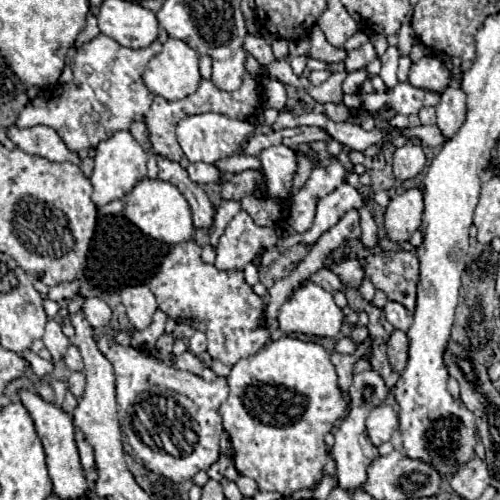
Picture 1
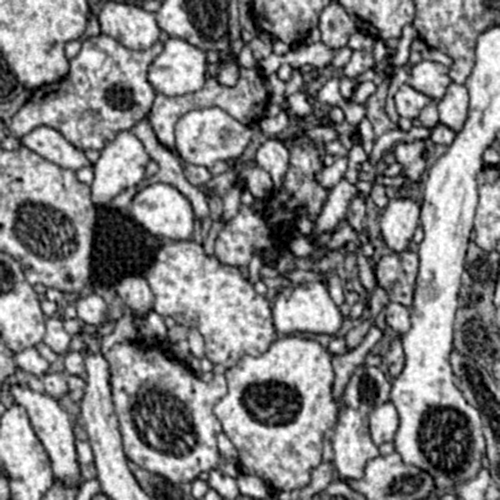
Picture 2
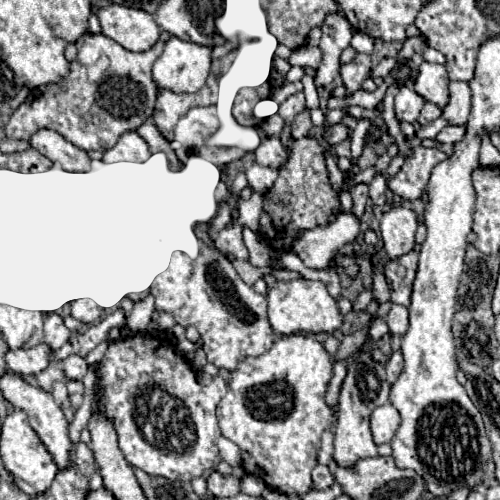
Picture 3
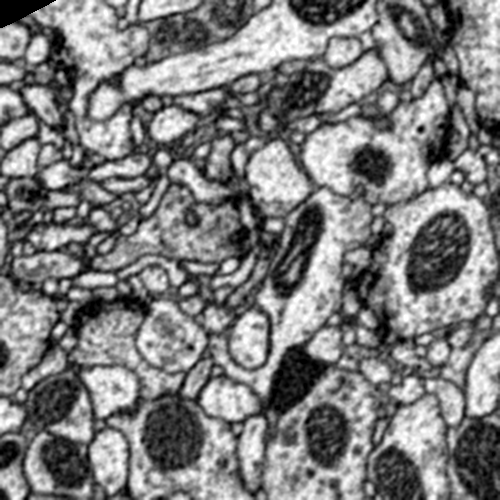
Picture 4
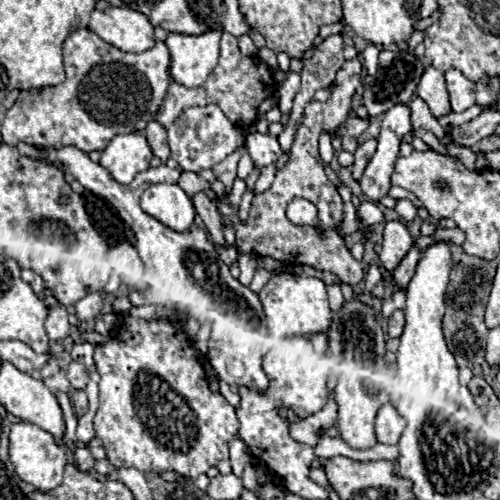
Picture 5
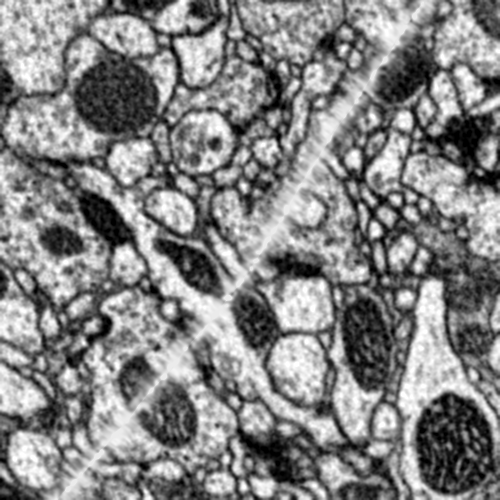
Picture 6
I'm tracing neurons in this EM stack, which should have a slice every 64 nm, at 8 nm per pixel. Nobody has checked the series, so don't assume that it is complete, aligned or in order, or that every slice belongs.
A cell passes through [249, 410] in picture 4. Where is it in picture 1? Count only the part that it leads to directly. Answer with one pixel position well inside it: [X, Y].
[121, 162]

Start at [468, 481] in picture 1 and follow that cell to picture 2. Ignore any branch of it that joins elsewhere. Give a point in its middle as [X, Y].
[473, 492]

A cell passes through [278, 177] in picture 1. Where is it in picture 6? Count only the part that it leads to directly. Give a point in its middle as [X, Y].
[268, 150]

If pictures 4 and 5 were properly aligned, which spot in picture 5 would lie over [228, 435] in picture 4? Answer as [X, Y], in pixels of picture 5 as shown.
[91, 144]

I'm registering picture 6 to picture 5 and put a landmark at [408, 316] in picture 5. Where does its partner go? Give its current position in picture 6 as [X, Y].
[416, 315]

